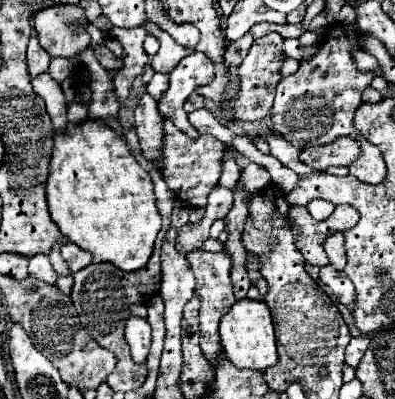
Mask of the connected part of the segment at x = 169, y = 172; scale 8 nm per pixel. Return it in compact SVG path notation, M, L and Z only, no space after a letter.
M165 119L163 131L165 131L165 139L163 139L165 167L161 173L163 173L169 189L173 189L181 201L189 203L189 207L205 207L211 189L217 185L217 181L221 177L221 163L223 163L227 145L217 141L211 135L201 135L197 141L193 141L185 133L181 133L169 119Z

